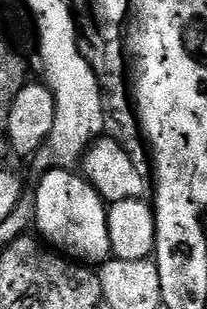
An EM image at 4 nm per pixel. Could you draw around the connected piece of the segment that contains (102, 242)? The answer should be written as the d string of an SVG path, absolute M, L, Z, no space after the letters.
M69 168L50 169L42 177L38 185L38 194L32 197L34 202L34 225L39 229L41 240L47 246L53 247L57 252L67 256L75 263L87 267L98 267L111 260L110 236L108 235L107 202L103 201L101 192L94 189L78 173L69 173Z

